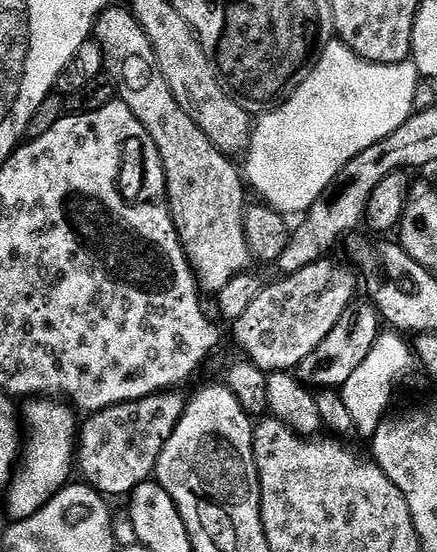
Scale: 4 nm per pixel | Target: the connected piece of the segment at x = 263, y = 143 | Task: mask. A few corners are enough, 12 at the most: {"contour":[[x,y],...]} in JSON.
{"contour":[[340,40],[253,123],[244,178],[283,216],[416,110],[413,61]]}

